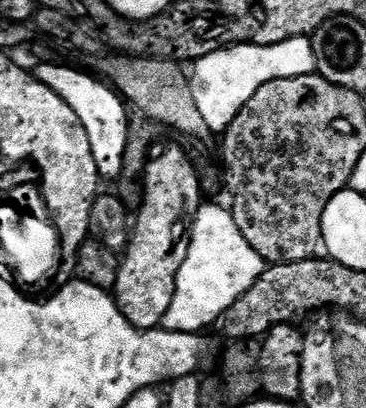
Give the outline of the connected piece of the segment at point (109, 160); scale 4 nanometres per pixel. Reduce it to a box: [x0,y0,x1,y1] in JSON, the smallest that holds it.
[33,64,129,181]

